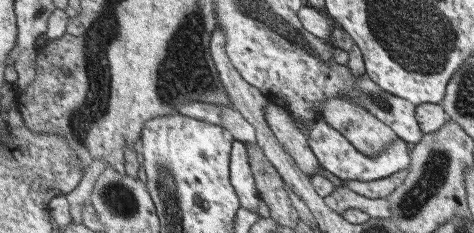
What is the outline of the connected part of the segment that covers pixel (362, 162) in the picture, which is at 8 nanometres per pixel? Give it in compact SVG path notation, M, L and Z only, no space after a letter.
M319 119L317 123L310 129L309 143L313 151L318 157L318 162L322 169L331 172L340 180L358 180L360 182L370 182L386 178L399 170L408 168L410 158L408 158L408 148L402 139L391 142L384 150L381 150L376 156L364 155L358 152L352 146L349 139L345 139L338 131L335 131L326 122Z

